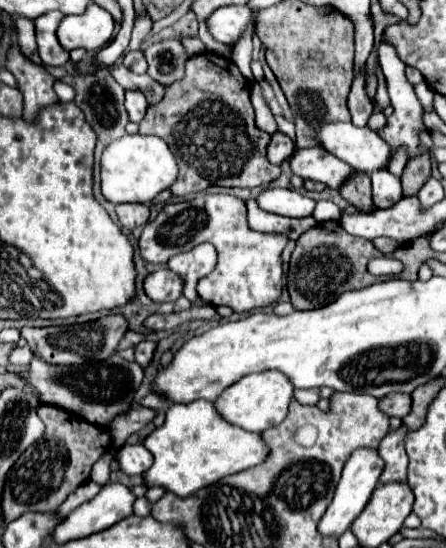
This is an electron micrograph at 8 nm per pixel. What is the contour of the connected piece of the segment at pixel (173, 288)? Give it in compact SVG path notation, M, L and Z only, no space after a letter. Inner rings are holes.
M160 269L144 279L144 291L152 301L176 301L182 295L182 279L170 269Z

